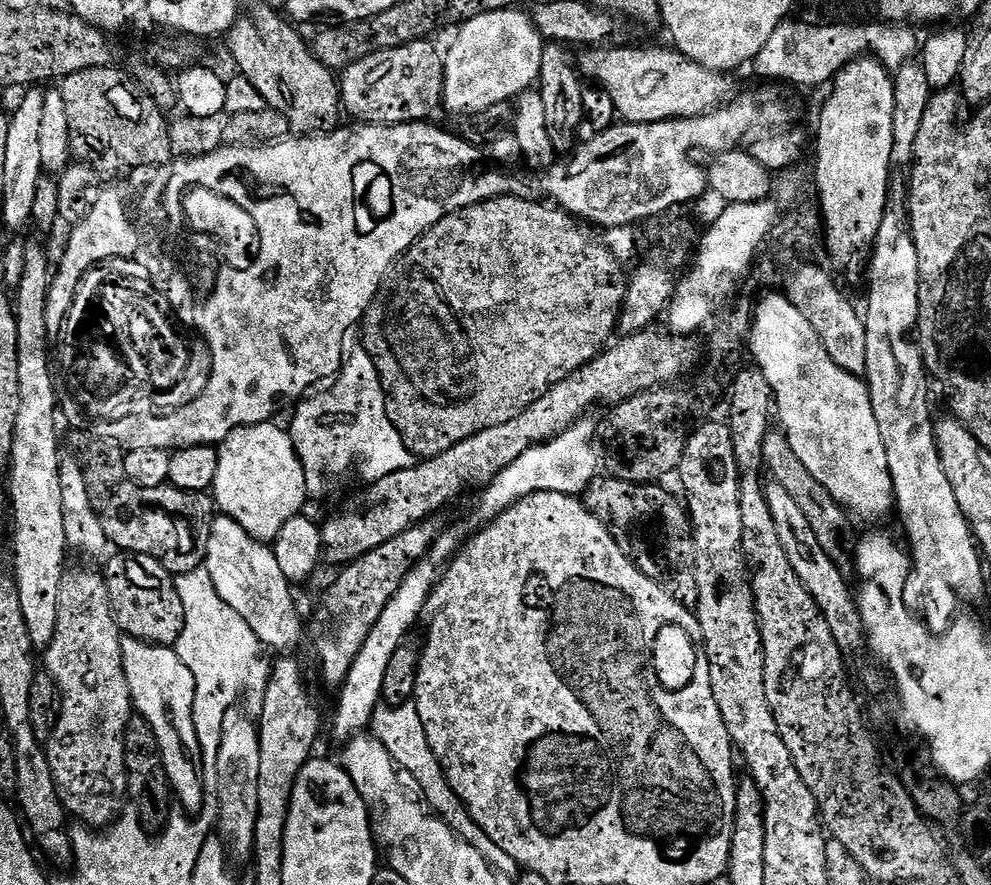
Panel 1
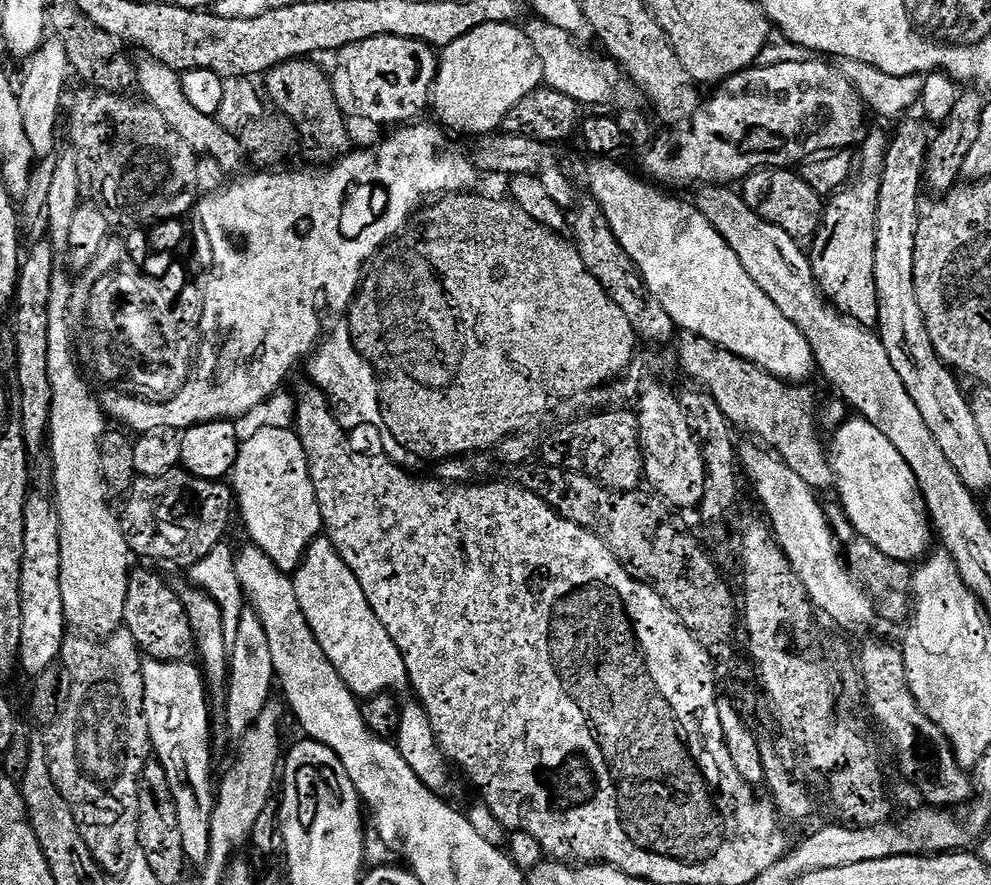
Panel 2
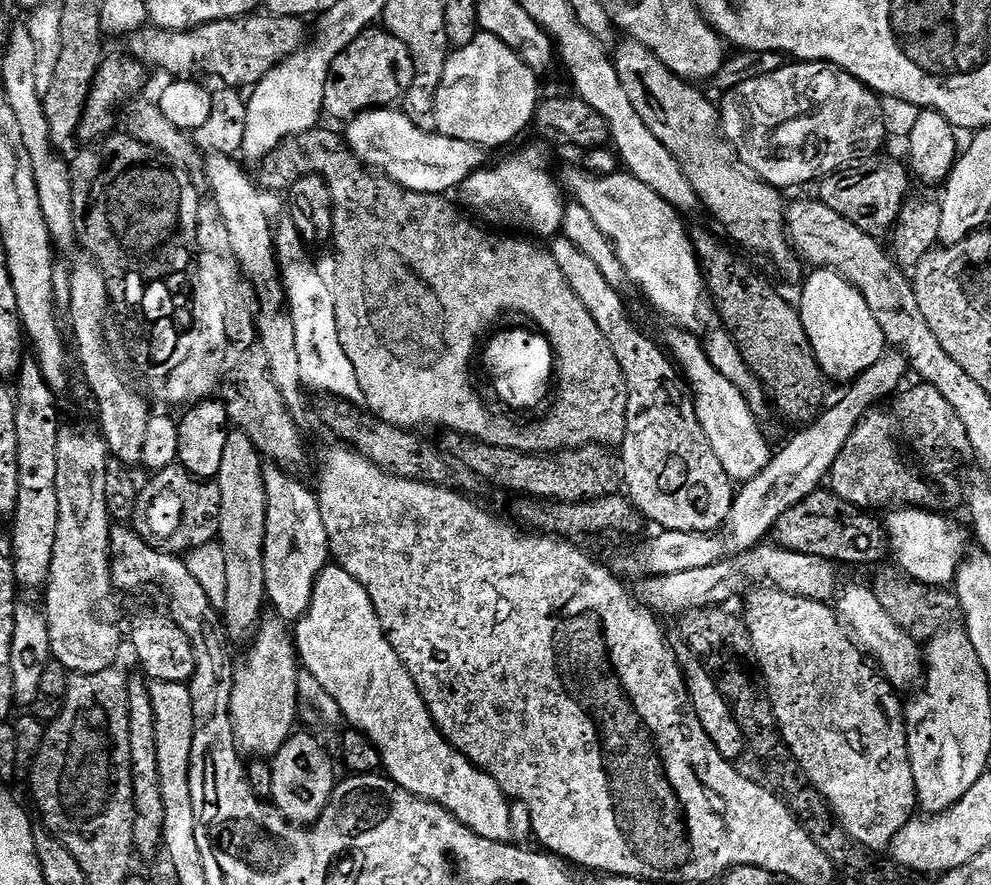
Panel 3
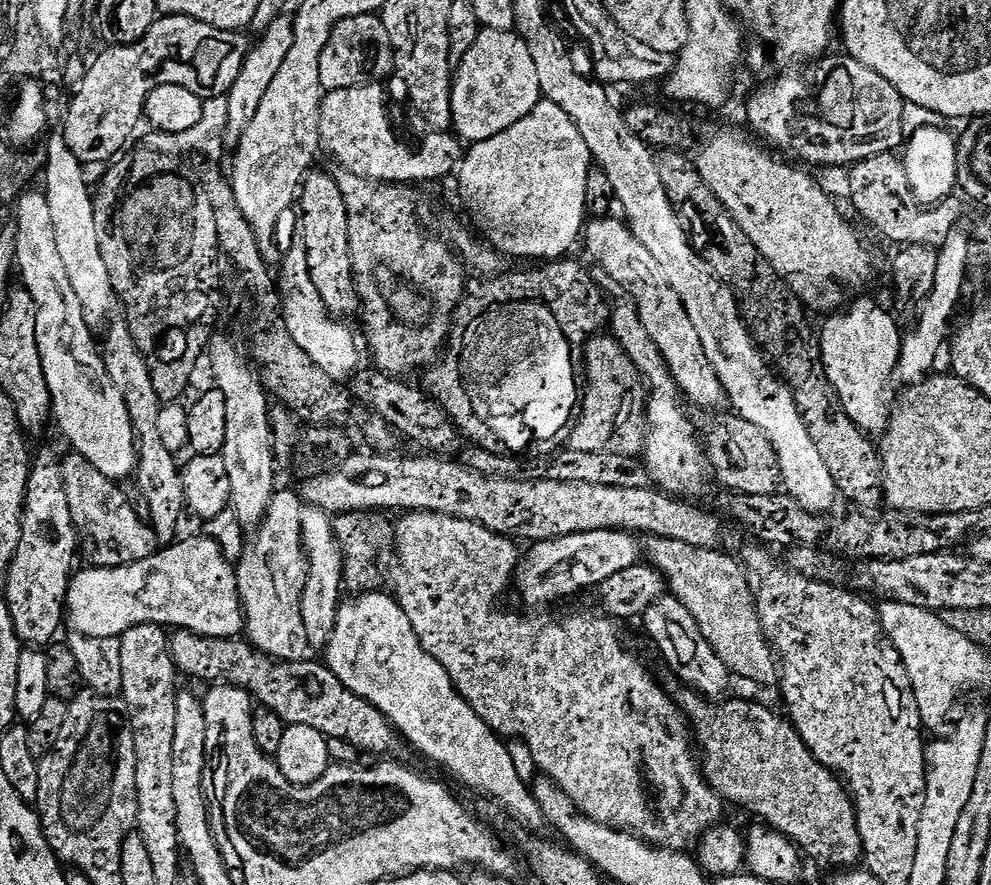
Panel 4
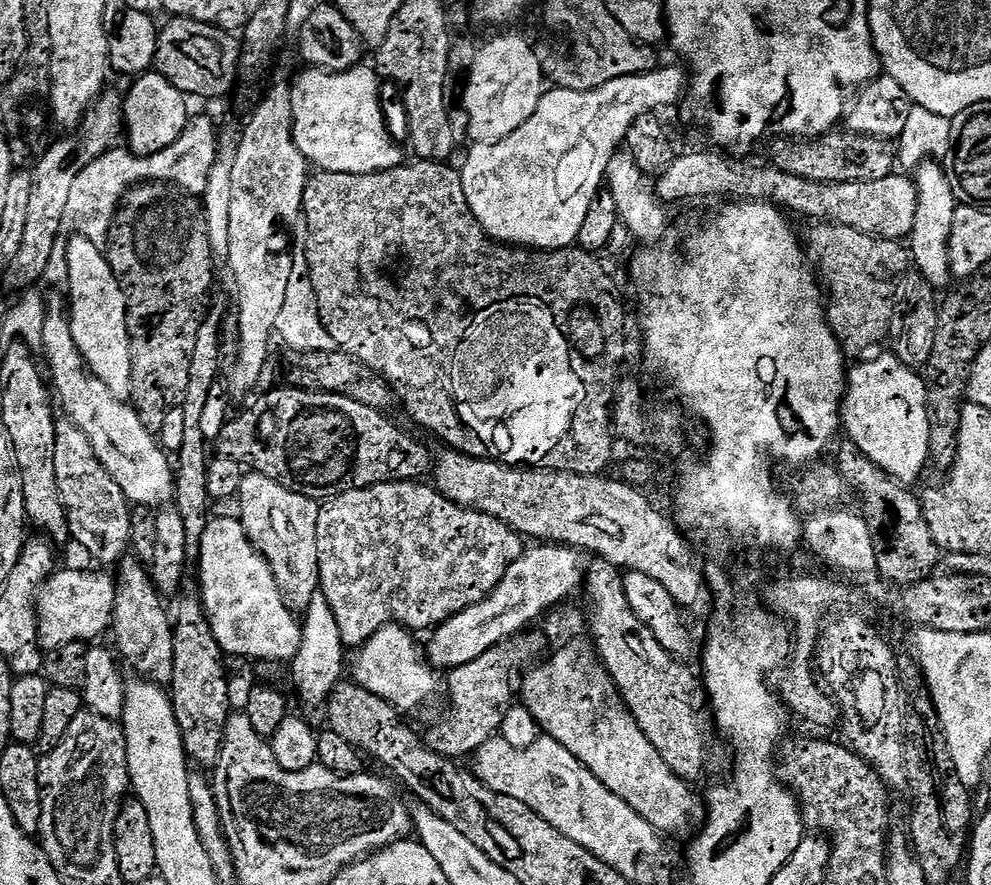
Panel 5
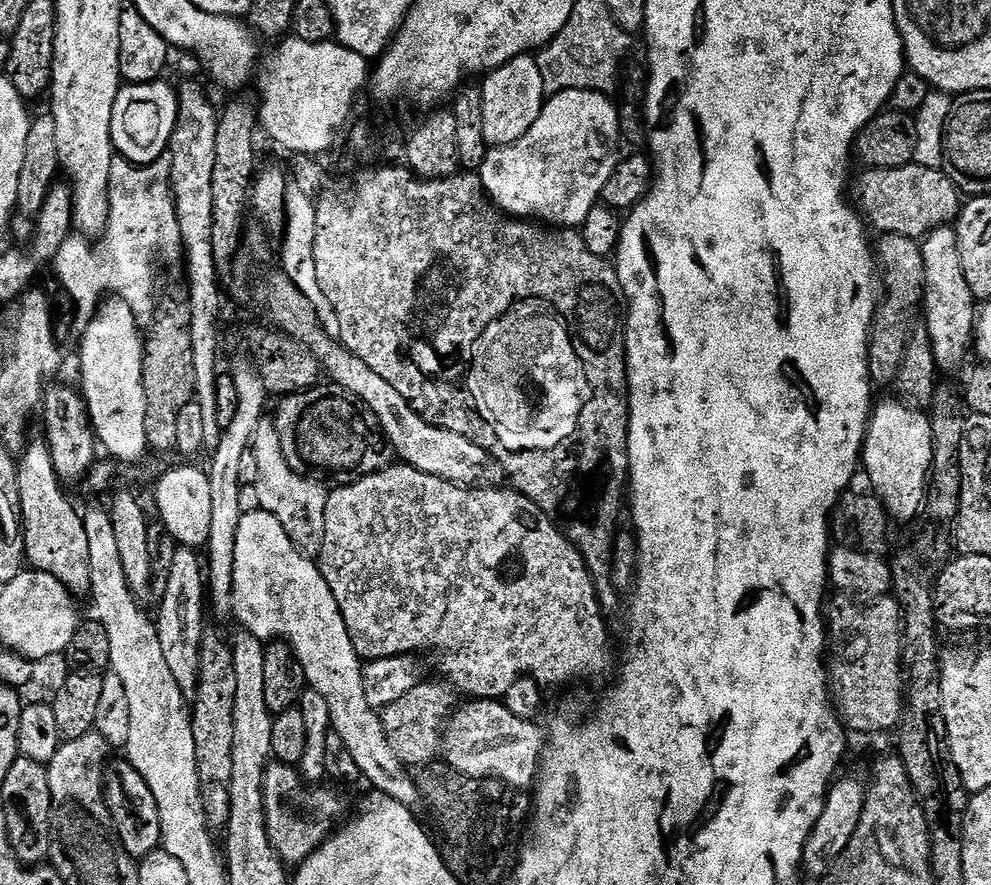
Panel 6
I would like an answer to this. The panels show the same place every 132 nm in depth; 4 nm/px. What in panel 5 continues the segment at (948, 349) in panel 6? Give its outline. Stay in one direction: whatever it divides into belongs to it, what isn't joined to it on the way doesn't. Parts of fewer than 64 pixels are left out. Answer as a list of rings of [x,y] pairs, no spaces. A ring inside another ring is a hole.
[[[935,159],[919,164],[914,169],[914,179],[918,190],[918,212],[914,214],[914,230],[910,237],[910,260],[915,271],[922,273],[933,288],[944,290],[949,287],[948,280],[953,279],[952,267],[948,261],[948,242],[958,201],[952,193],[948,175],[944,173],[943,163]]]

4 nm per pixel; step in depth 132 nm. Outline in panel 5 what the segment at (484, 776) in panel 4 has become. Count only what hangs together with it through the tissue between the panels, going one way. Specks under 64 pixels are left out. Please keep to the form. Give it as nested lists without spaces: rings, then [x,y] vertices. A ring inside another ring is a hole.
[[[387,624],[359,647],[354,662],[353,681],[375,696],[390,701],[401,712],[414,710],[428,701],[438,690],[439,675],[418,652],[413,633],[398,624]]]

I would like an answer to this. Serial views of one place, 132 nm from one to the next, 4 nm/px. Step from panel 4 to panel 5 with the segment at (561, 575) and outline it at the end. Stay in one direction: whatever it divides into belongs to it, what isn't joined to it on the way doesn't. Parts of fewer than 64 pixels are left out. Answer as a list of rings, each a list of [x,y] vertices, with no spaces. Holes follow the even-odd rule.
[[[553,543],[536,544],[529,547],[519,559],[508,568],[495,588],[480,603],[467,607],[452,616],[444,624],[437,625],[426,649],[426,659],[432,668],[448,672],[480,658],[498,642],[519,635],[532,622],[537,622],[552,609],[561,605],[579,585],[583,585],[587,575],[588,560],[581,549],[571,545]]]

